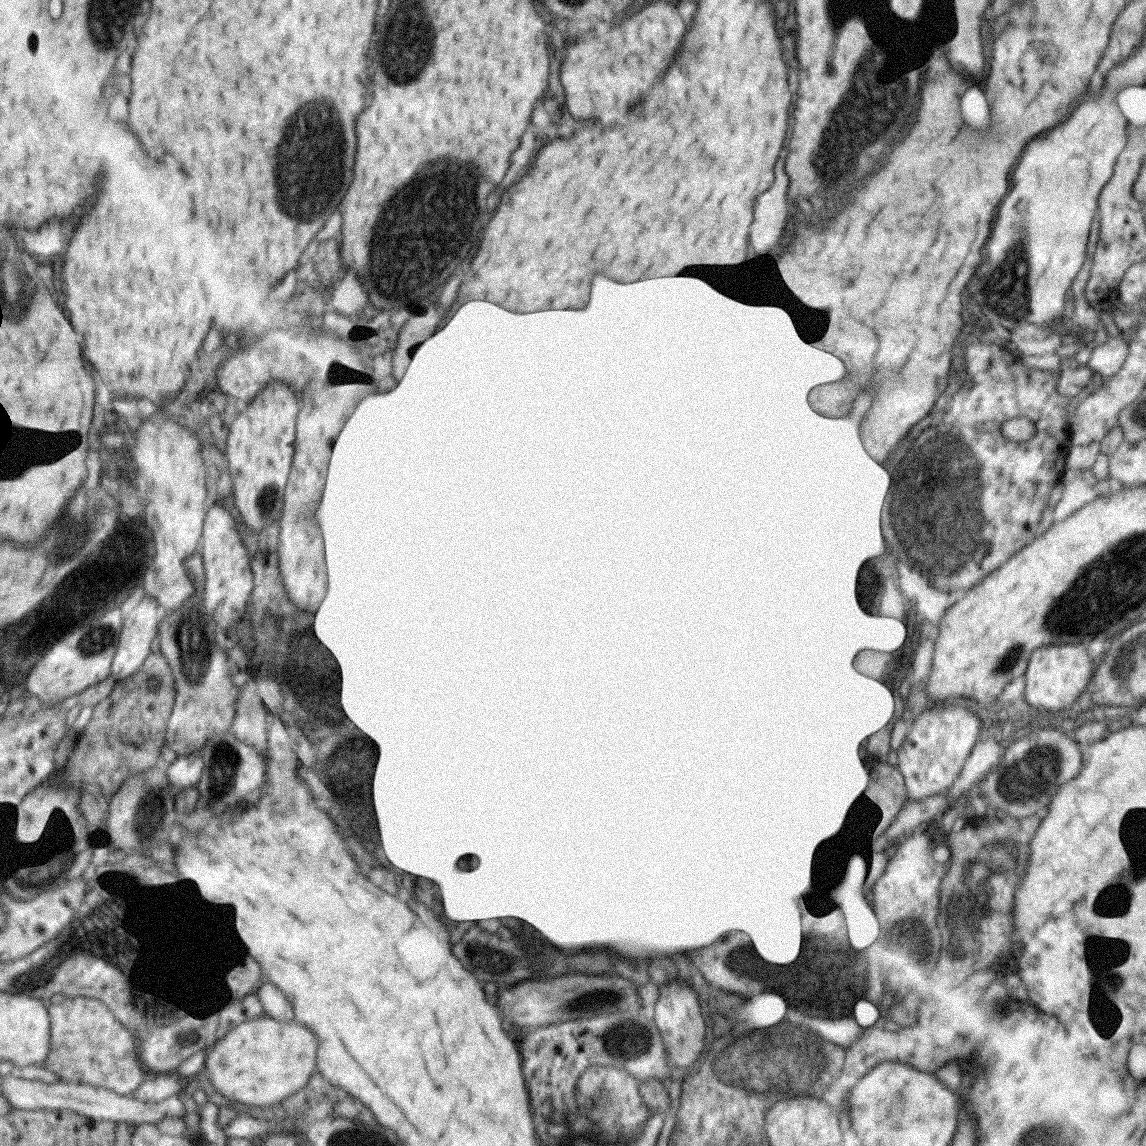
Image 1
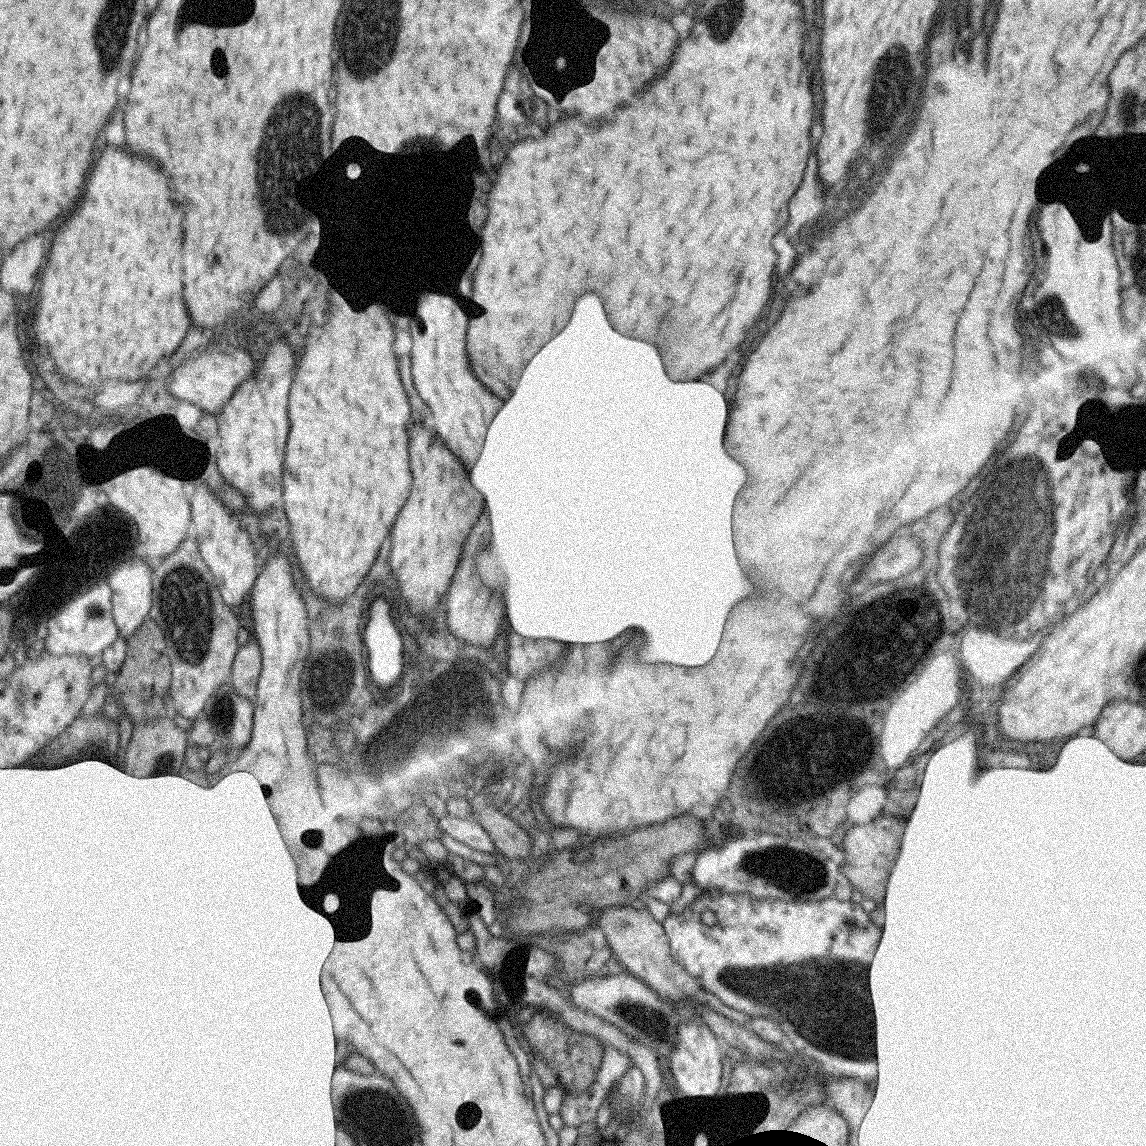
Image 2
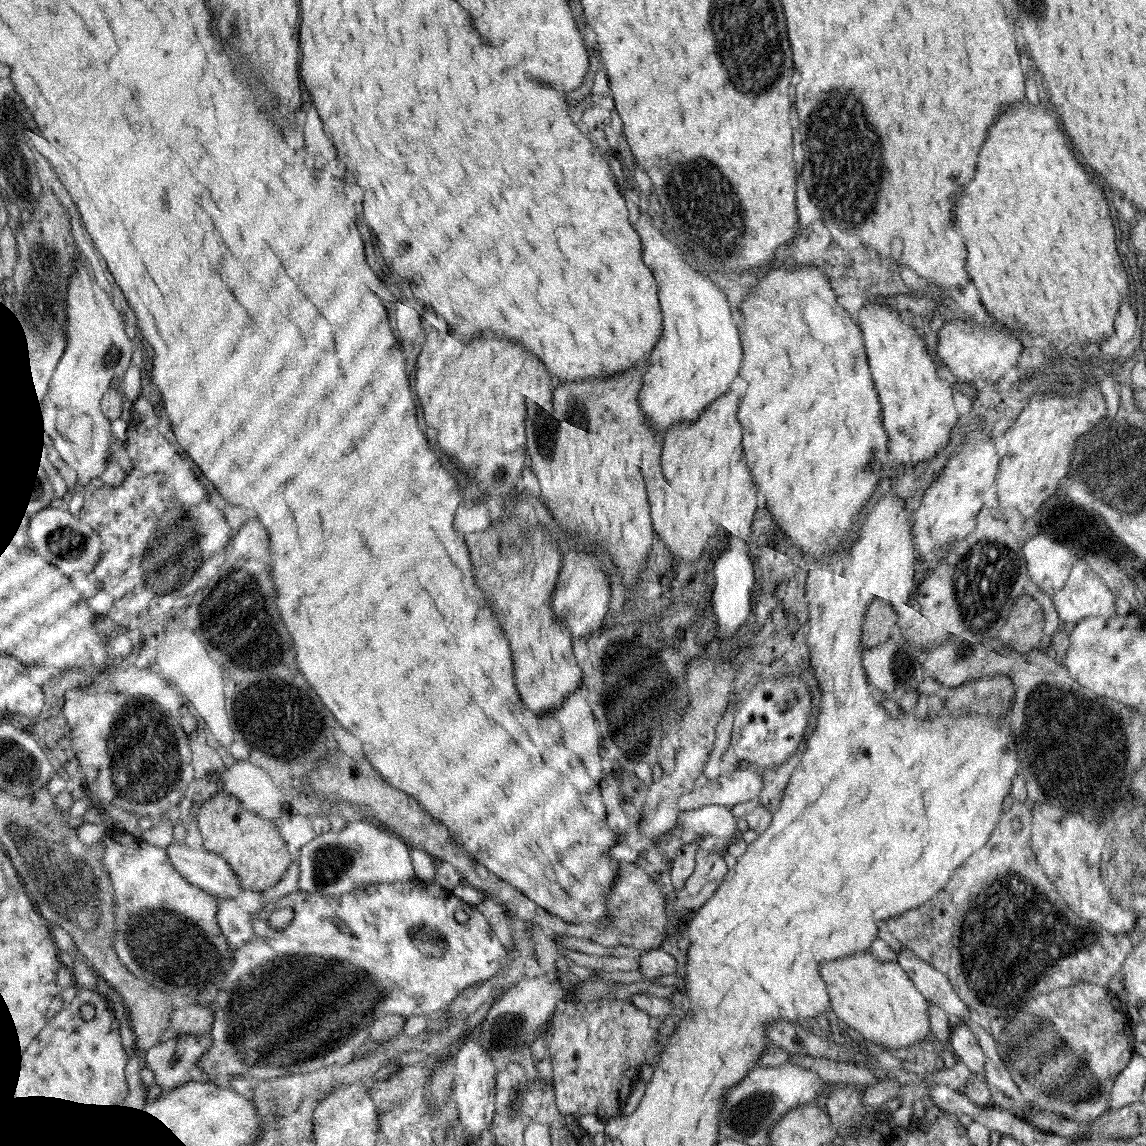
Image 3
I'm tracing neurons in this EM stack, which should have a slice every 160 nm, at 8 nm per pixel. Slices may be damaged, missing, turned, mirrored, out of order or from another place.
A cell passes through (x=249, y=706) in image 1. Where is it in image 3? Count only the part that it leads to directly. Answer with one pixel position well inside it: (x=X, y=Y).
(x=878, y=622)

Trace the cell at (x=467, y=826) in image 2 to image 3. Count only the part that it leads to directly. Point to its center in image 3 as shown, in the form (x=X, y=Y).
(x=715, y=821)

